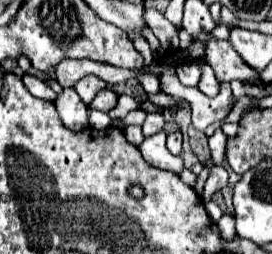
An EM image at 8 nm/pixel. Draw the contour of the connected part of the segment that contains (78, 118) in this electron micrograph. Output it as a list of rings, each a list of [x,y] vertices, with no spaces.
[[[64,87],[62,93],[56,97],[54,105],[56,105],[56,111],[58,111],[62,123],[68,129],[80,131],[80,129],[88,127],[88,107],[86,107],[86,103],[82,103],[82,99],[78,99],[74,87]]]

